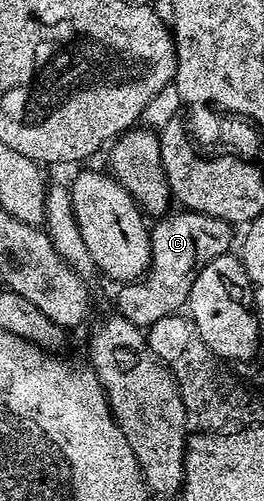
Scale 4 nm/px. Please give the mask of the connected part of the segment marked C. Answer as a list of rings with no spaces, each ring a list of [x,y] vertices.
[[[176,209],[176,212],[174,211],[159,218],[162,220],[157,223],[156,227],[154,225],[151,228],[152,261],[150,270],[143,277],[131,283],[123,284],[119,288],[120,292],[116,295],[116,307],[120,310],[117,311],[119,318],[130,321],[132,326],[137,329],[149,329],[156,321],[177,314],[188,302],[188,294],[192,288],[192,282],[196,279],[197,271],[205,263],[214,261],[218,256],[229,254],[233,250],[233,224],[222,221],[218,217],[202,215],[199,211],[189,211],[187,209]]]

